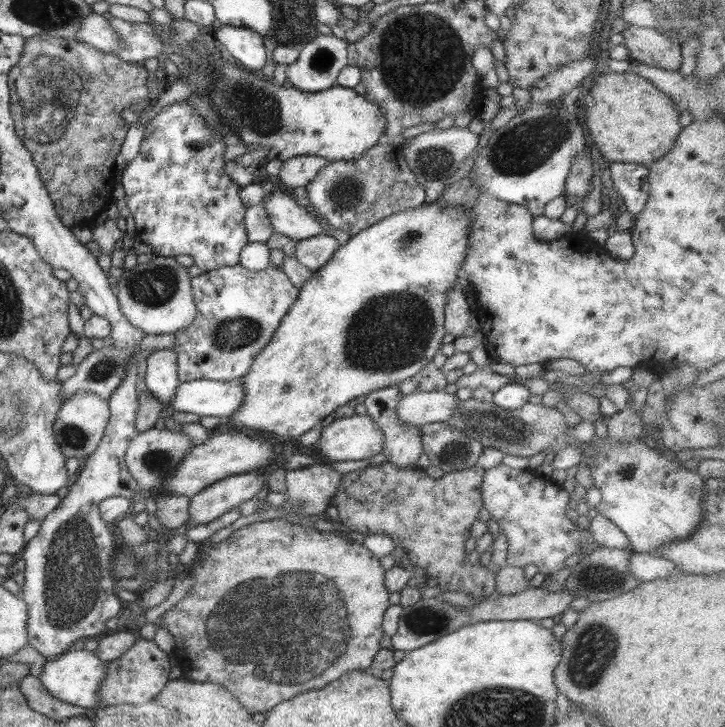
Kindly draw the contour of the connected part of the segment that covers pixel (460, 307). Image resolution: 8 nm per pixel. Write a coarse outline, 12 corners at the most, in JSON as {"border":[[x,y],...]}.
{"border":[[459,286],[444,294],[446,334],[463,336],[469,308]]}

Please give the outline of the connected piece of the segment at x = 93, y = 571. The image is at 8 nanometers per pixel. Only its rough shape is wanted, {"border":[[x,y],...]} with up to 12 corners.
{"border":[[137,361],[65,497],[21,551],[26,644],[53,660],[124,604],[100,500],[142,494],[124,461]]}

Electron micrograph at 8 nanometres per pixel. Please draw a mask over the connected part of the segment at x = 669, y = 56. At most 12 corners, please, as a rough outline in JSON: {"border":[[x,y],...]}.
{"border":[[627,25],[629,58],[677,71],[681,44],[655,29]]}

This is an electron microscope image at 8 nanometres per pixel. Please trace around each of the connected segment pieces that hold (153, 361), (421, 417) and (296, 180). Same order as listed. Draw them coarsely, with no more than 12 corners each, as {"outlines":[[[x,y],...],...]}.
{"outlines":[[[176,354],[146,357],[144,384],[164,405],[177,385]],[[444,389],[419,391],[396,404],[399,422],[444,422],[457,398]],[[312,154],[280,164],[275,179],[285,188],[305,188],[326,163]]]}

